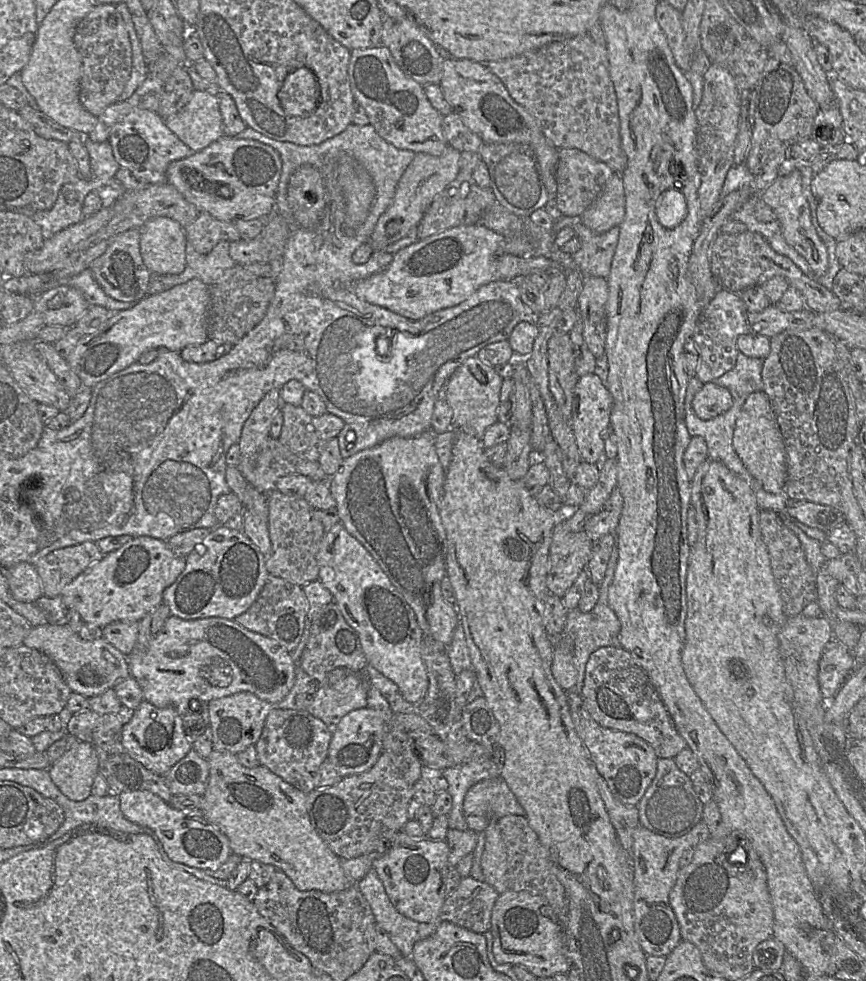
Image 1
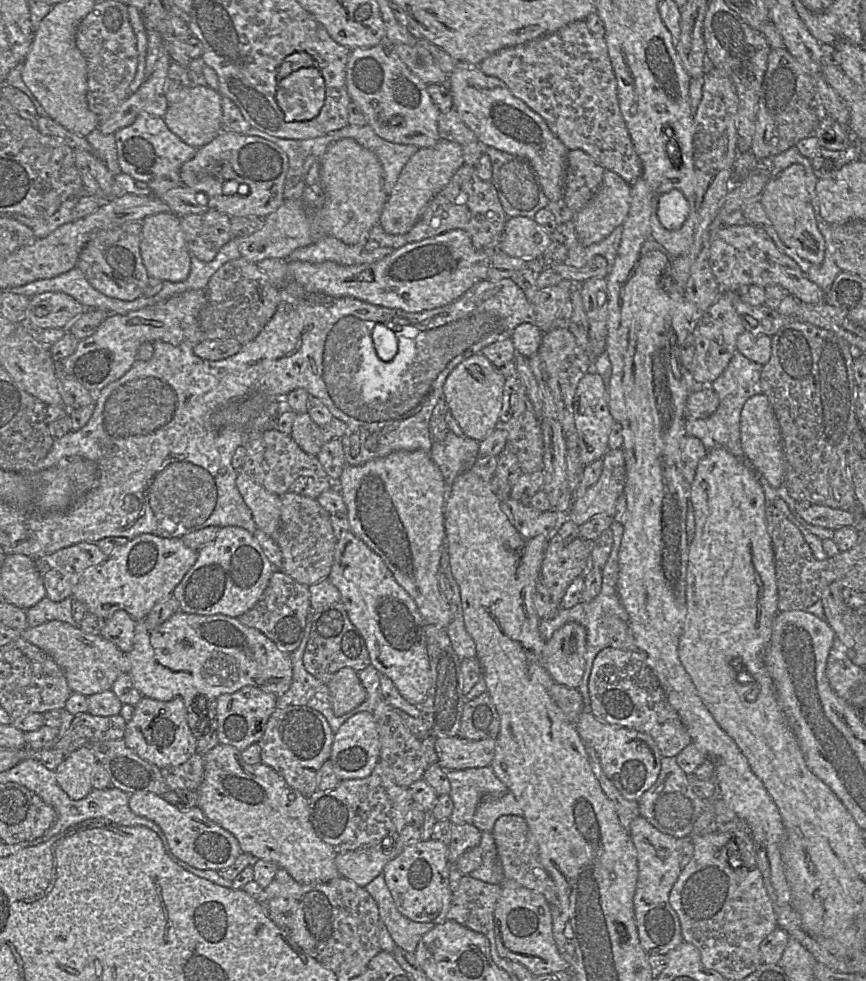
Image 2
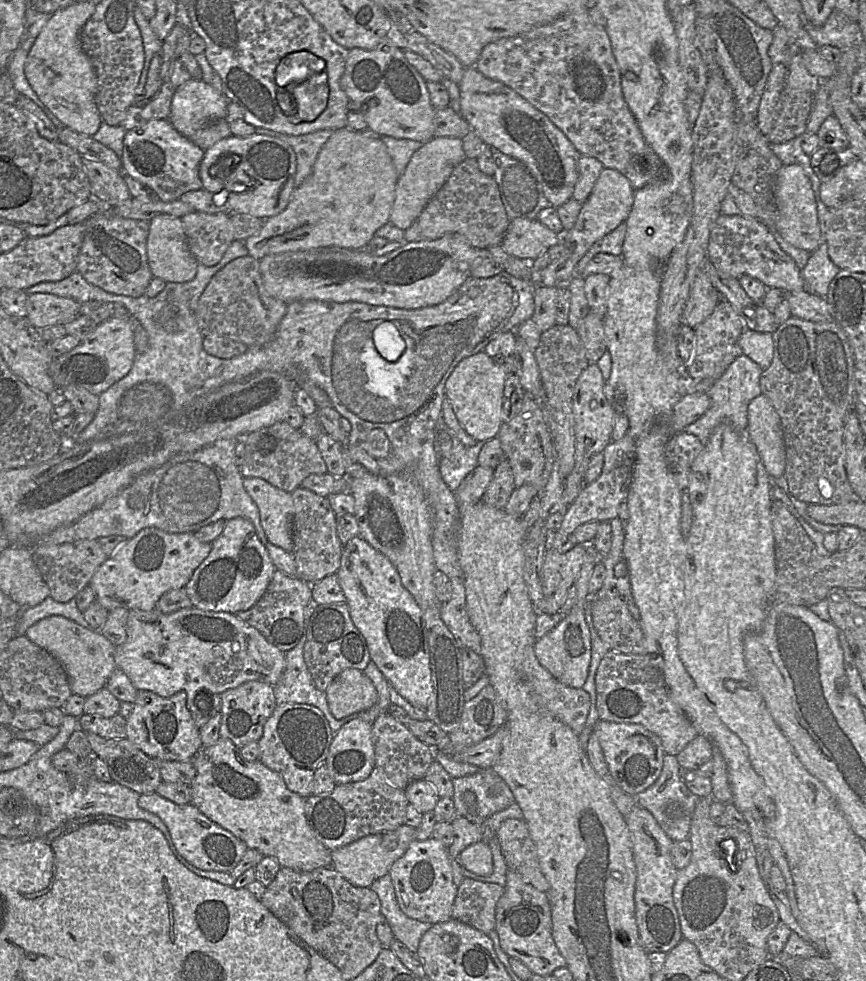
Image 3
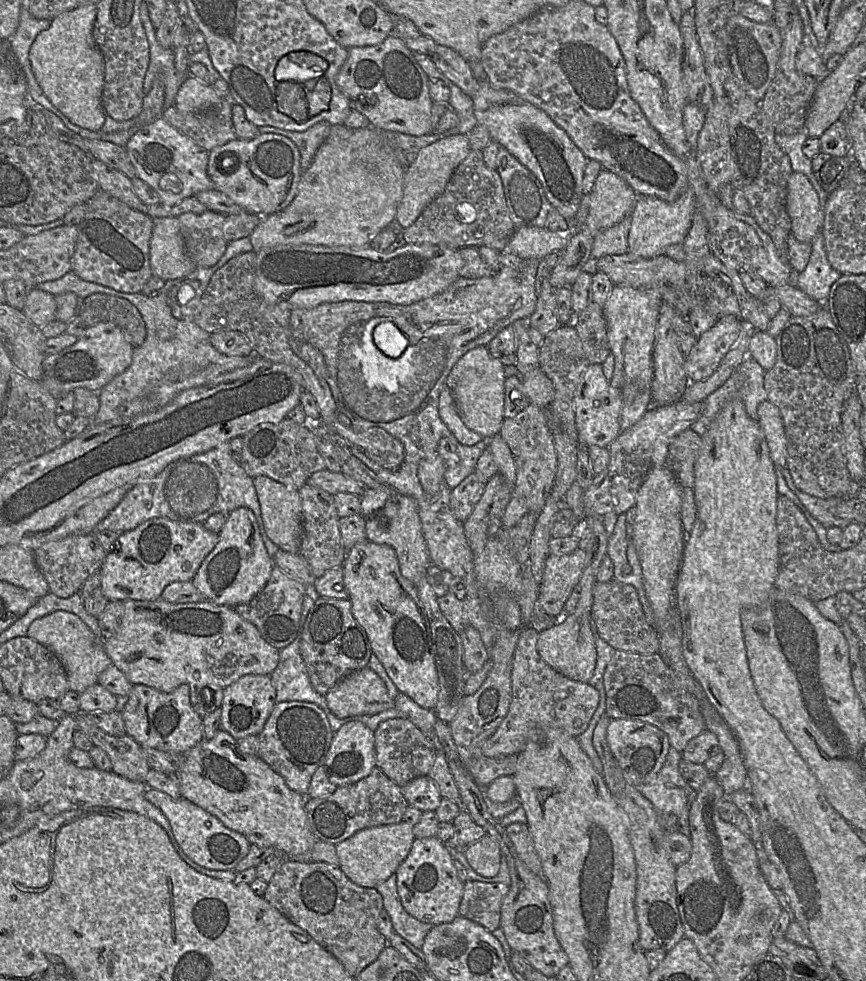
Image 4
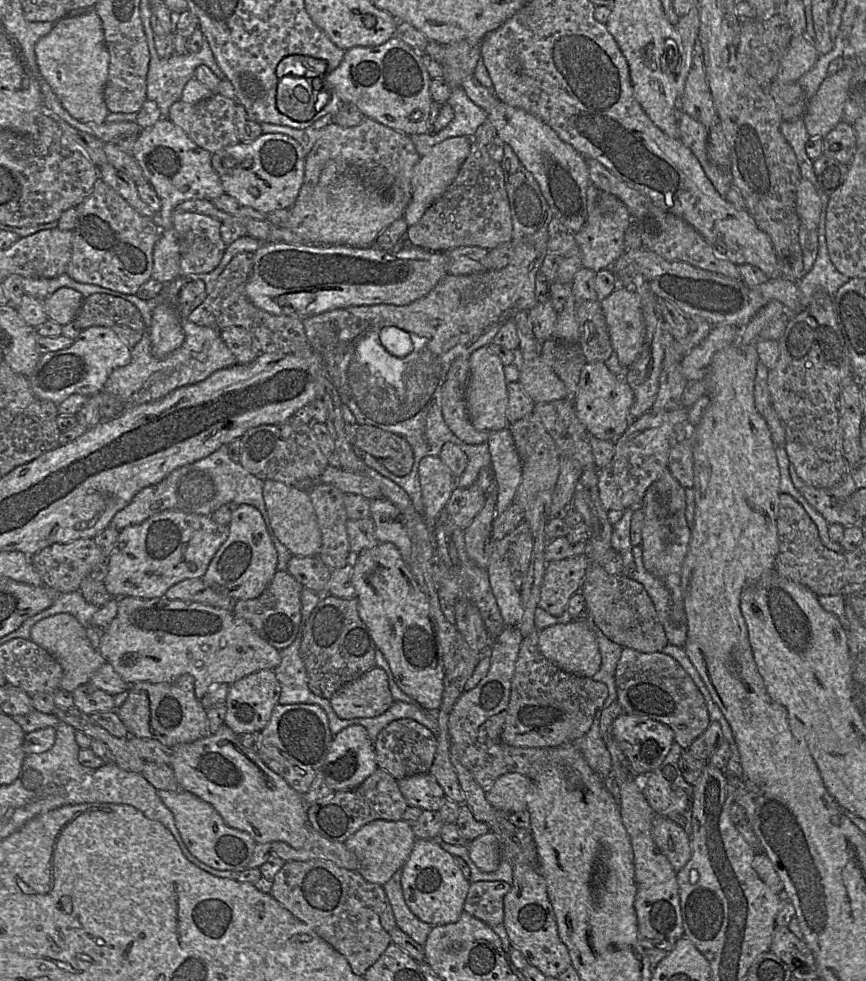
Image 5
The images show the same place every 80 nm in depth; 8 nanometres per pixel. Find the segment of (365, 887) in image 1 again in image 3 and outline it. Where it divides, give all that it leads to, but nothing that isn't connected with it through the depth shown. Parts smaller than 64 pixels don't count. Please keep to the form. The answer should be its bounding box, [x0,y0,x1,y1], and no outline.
[370,874,432,953]

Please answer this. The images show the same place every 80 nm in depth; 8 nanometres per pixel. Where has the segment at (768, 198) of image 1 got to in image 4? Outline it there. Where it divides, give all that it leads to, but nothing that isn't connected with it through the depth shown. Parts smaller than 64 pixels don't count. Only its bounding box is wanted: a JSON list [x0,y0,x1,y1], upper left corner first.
[786,172,824,243]

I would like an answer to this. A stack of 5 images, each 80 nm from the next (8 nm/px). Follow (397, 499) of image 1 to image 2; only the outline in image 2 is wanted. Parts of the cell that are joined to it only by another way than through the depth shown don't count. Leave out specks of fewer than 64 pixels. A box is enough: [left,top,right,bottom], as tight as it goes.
[332,450,453,629]

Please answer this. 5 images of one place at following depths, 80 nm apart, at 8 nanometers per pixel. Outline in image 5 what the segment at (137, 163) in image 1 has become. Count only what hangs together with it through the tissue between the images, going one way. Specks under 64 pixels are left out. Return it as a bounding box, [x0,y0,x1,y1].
[132,118,225,230]

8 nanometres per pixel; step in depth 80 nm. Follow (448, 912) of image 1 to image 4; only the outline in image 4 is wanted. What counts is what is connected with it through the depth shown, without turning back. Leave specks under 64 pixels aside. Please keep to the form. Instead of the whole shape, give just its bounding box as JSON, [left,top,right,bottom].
[459,881,509,932]

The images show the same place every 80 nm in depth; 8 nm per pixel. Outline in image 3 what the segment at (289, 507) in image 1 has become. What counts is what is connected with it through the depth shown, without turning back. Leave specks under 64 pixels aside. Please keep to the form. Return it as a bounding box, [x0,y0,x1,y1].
[291,488,343,584]

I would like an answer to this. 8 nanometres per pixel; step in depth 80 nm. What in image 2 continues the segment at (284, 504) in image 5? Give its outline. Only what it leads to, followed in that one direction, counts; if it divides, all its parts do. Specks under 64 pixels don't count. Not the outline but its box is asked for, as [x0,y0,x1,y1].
[236,472,280,539]

